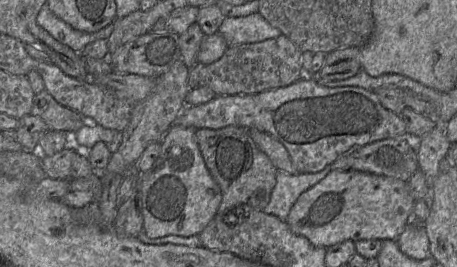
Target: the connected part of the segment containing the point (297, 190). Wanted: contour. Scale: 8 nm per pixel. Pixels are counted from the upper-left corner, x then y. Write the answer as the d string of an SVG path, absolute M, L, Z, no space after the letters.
M330 165L316 173L288 174L277 171L276 185L272 190L270 201L263 211L286 221L299 196L332 171L334 169Z

